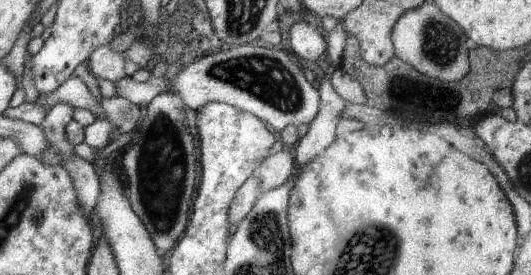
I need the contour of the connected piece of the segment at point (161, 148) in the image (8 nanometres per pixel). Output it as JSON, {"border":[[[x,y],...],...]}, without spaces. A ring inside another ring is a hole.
{"border":[[[170,90],[147,101],[146,114],[138,122],[132,148],[121,155],[128,176],[125,193],[134,214],[148,231],[158,253],[169,251],[186,228],[196,180],[194,142],[185,123],[184,103]]]}

